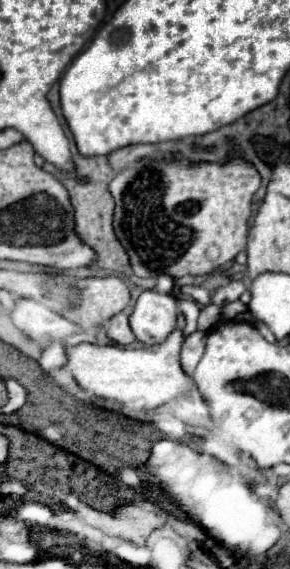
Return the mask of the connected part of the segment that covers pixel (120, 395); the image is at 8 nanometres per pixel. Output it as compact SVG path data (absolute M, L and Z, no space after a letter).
M175 330L165 342L153 346L153 348L121 348L117 344L91 344L81 342L67 350L67 360L63 364L63 370L73 376L73 380L87 392L113 400L113 402L133 402L143 400L147 410L157 410L159 406L185 398L185 394L191 392L193 378L183 372L181 368L181 346L183 346L183 334L181 330Z

